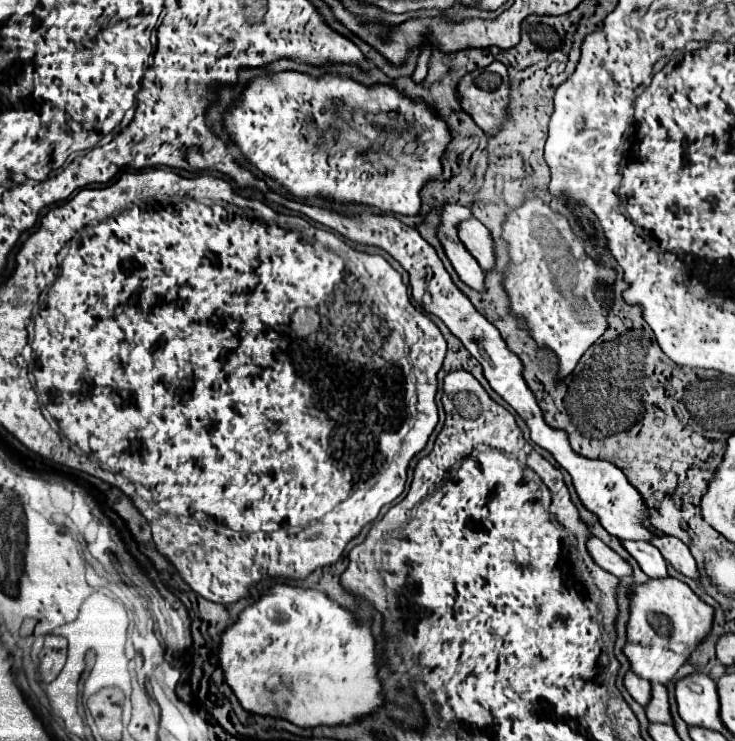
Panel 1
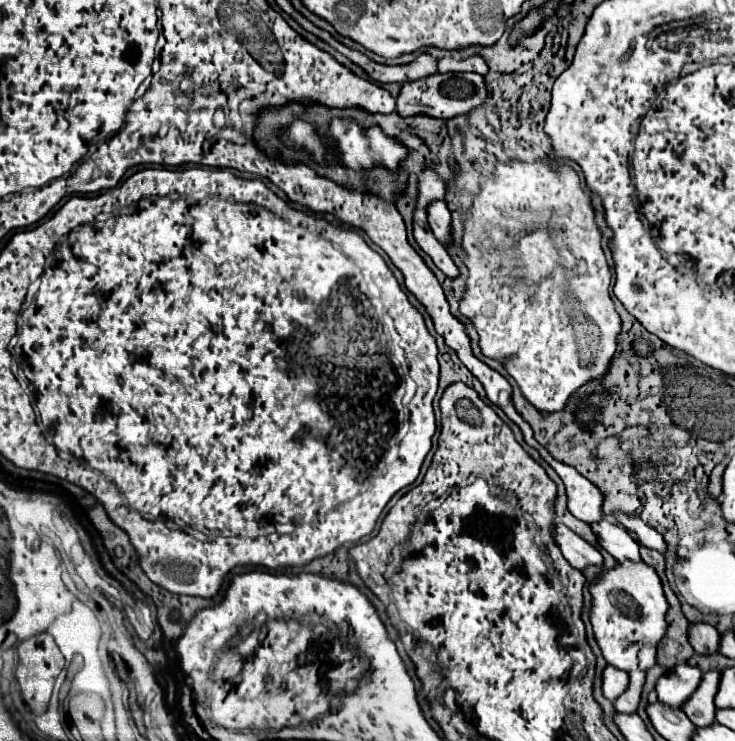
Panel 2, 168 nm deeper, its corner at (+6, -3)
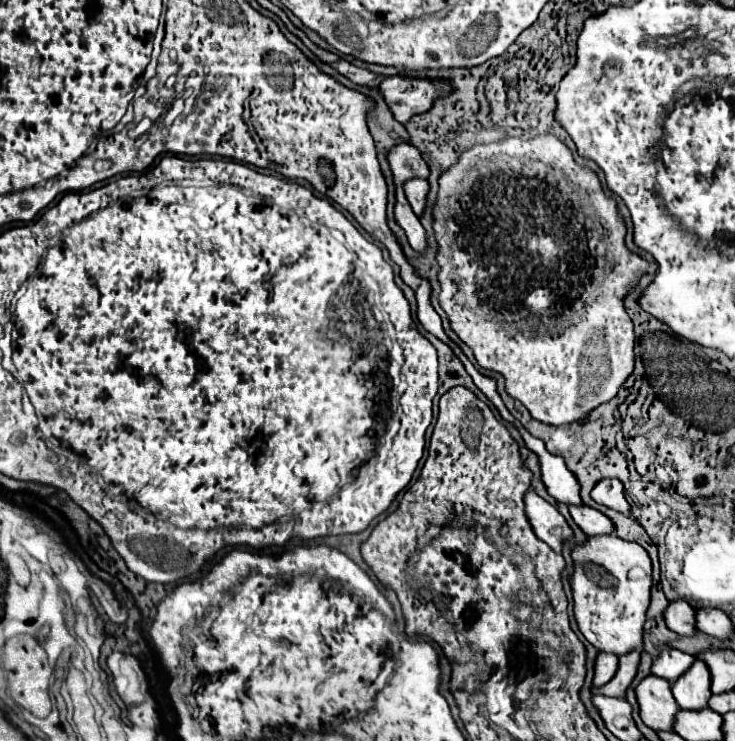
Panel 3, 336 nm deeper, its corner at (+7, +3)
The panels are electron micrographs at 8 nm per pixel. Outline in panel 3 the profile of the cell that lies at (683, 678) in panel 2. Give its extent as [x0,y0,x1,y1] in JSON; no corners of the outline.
[652,648,696,684]

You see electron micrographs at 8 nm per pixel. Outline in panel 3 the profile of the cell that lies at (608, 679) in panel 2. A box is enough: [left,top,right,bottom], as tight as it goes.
[594,652,618,688]

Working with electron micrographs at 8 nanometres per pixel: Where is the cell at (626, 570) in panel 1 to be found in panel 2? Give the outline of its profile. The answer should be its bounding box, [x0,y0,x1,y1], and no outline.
[553,524,603,570]

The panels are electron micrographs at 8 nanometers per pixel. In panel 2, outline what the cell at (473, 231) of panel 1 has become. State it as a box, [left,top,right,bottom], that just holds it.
[427,200,451,244]

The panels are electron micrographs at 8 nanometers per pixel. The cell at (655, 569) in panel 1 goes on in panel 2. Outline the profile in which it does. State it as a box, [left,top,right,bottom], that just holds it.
[591,520,641,562]

